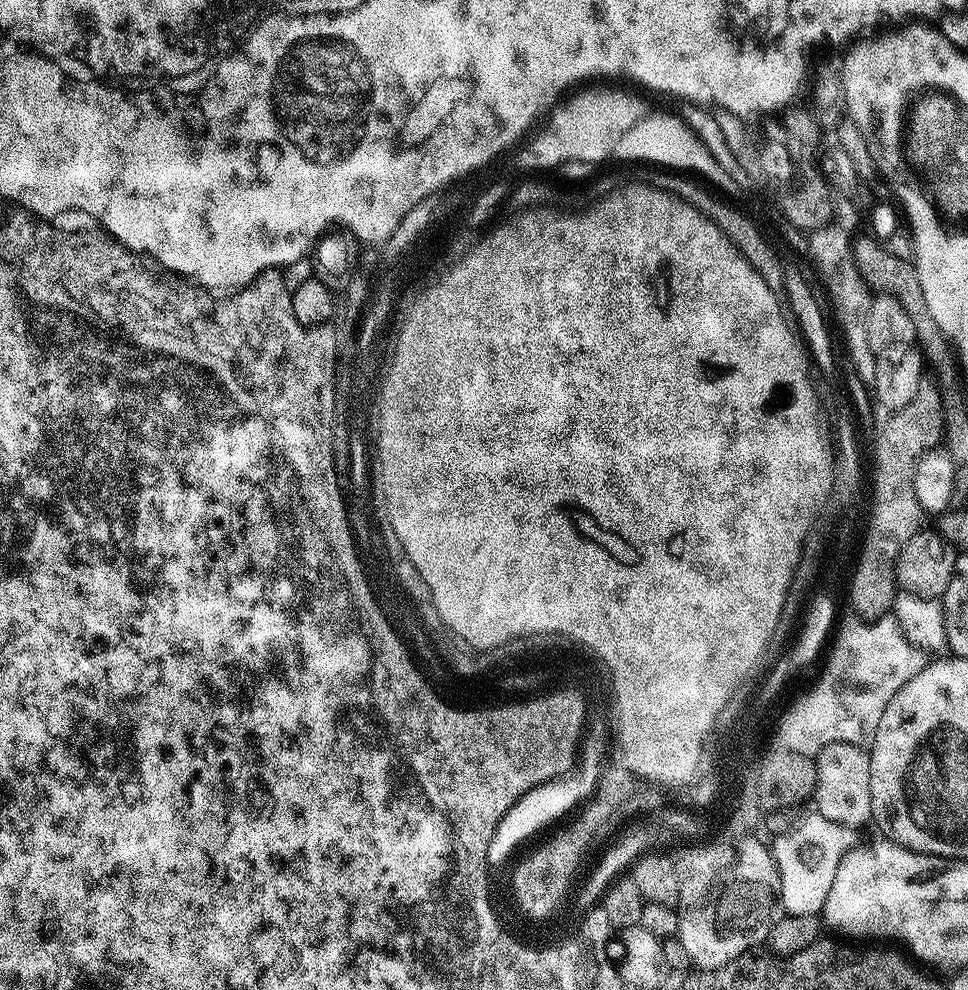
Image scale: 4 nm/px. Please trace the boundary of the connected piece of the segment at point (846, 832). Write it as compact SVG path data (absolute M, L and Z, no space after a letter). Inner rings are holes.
M822 819L807 820L803 827L797 828L791 835L784 836L777 845L780 857L780 908L789 916L794 914L823 913L826 894L830 894L830 886L834 882L834 874L838 874L838 862L854 846L853 829L845 824Z

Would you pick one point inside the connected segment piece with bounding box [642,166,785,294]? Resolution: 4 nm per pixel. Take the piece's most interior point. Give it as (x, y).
(745, 237)

